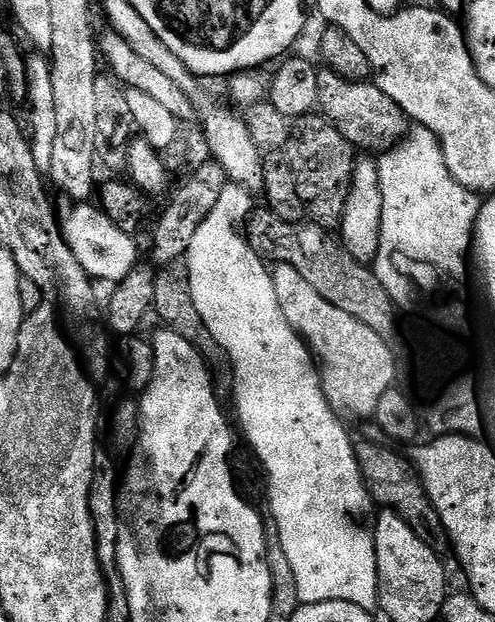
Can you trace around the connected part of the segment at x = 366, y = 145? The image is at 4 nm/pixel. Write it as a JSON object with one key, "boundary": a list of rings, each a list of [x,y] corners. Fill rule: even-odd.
{"boundary":[[[327,68],[321,69],[318,76],[318,106],[321,111],[324,109],[328,117],[325,119],[332,127],[342,132],[344,139],[360,152],[390,151],[404,141],[410,129],[408,115],[376,86],[375,81],[352,82],[343,74]]]}

